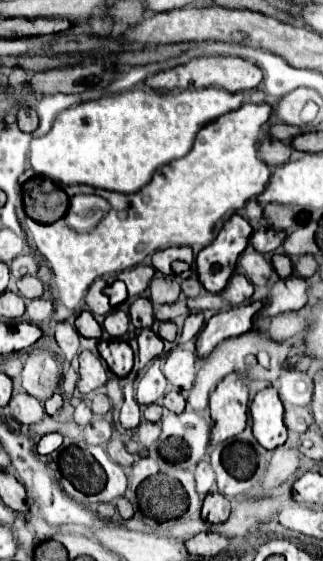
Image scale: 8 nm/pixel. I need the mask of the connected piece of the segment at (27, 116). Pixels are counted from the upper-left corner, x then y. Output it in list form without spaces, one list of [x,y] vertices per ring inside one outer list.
[[[20,106],[20,110],[18,110],[18,126],[24,132],[32,132],[38,126],[38,114],[30,106]]]

